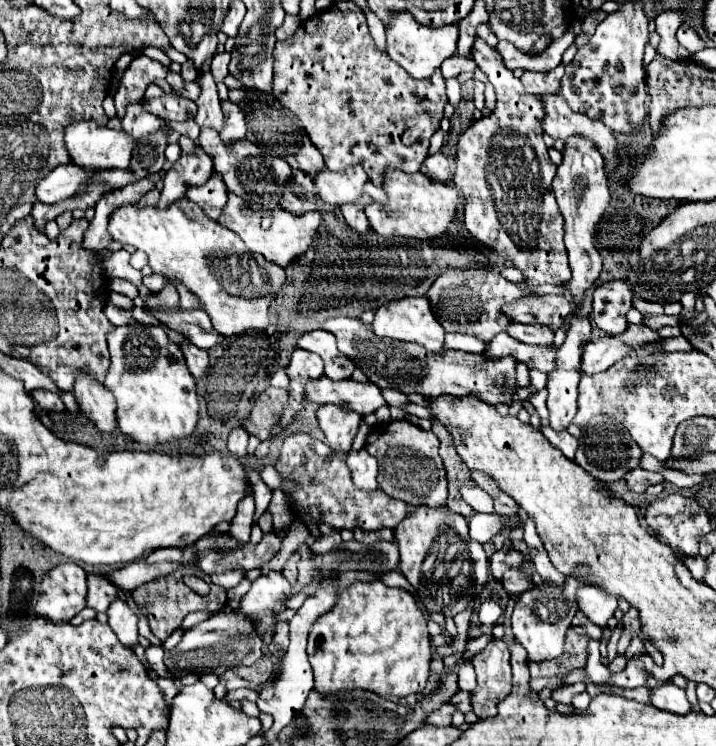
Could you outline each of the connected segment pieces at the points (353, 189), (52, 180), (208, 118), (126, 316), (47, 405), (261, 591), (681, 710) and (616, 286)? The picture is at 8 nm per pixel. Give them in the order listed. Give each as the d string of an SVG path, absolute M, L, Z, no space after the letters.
M353 164L339 172L331 172L323 168L321 174L313 176L313 182L317 186L321 200L333 206L341 206L345 202L359 200L363 196L363 184L367 180L369 178L359 164Z
M65 164L65 166L59 166L57 170L51 170L51 174L47 174L37 184L35 196L39 198L39 202L55 204L55 202L75 196L81 184L91 182L91 178L93 174L89 170L79 168L75 164Z
M207 60L201 66L201 74L195 80L201 86L201 94L195 100L197 104L197 116L195 122L199 126L211 126L215 130L221 130L223 126L223 112L219 104L219 94L217 94L217 84L211 76L211 60Z
M105 304L103 312L105 312L105 316L109 318L109 322L111 322L113 326L125 326L125 324L129 324L129 322L133 320L133 316L131 316L129 310L119 308L119 306L115 306L115 304Z
M33 390L31 396L33 396L33 400L37 402L37 406L43 408L43 410L47 410L47 412L61 412L61 410L65 408L57 392L49 392L49 390Z
M281 572L259 576L241 600L239 612L259 618L261 628L267 628L285 610L285 588L289 588L289 582Z
M671 682L651 688L651 704L659 710L667 710L667 712L675 712L675 714L685 714L691 710L685 690L677 688Z
M625 280L605 282L593 292L593 322L605 334L621 334L627 328L625 312L631 308L633 292Z

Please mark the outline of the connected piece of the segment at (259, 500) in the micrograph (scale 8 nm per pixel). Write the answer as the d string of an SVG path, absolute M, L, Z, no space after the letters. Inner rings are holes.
M249 468L249 482L253 486L253 494L255 494L255 522L259 520L259 516L267 510L269 502L271 502L271 490L263 484L259 472L255 468Z

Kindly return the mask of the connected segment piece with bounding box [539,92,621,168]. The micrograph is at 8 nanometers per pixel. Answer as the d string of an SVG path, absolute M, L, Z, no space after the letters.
M559 92L541 94L539 100L543 102L543 112L545 112L541 124L549 136L561 138L561 140L565 140L573 134L593 138L593 142L597 142L597 146L605 158L605 164L609 168L613 168L621 162L615 154L615 136L603 122L597 122L597 120L589 118L587 114L573 112L569 108L569 104L565 102L565 98L561 98Z

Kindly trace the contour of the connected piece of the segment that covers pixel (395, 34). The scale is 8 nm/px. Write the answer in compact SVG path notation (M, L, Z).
M395 12L385 28L387 36L387 54L405 68L405 72L417 80L431 78L435 68L443 64L443 60L451 58L457 50L457 26L441 26L441 28L429 28L419 24L409 12Z

